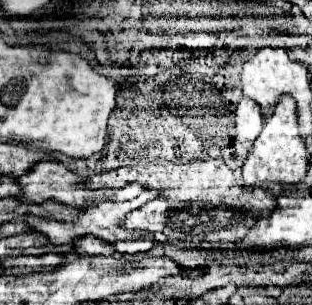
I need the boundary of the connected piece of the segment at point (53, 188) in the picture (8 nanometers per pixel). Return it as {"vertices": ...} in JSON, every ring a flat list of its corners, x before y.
{"vertices":[[41,161,41,163,33,165,27,175,19,177,19,183,23,187,23,195,19,195,21,201,55,199,55,201,61,201,61,203,71,205,71,207,89,207,89,205,99,203,99,201,125,201,125,199,133,199,139,195,139,183,131,183,131,185,125,185,121,189,105,189,105,187,89,189,77,173,63,167,63,163,51,163,51,161]]}

